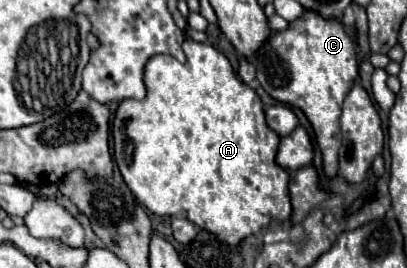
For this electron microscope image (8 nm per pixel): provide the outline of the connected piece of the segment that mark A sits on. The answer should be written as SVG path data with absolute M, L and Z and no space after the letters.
M186 39L184 41L184 53L186 53L186 63L178 63L174 57L168 55L156 55L146 63L144 69L144 83L148 89L148 95L144 101L122 101L116 109L114 121L112 121L112 137L114 137L114 147L116 147L116 163L118 169L128 185L128 189L134 193L134 197L146 205L152 213L156 215L180 215L186 217L188 221L192 221L196 227L210 231L212 235L216 235L220 241L226 241L228 245L238 245L242 239L246 239L248 235L260 233L264 227L268 227L270 223L286 223L292 217L292 203L290 203L290 193L288 193L288 183L290 183L290 175L284 167L280 167L276 163L276 151L280 145L280 137L266 125L266 117L264 117L264 109L262 109L262 101L256 95L256 91L252 87L248 87L244 81L240 81L240 77L234 73L230 61L216 51L212 45L208 43L196 43L194 39Z

